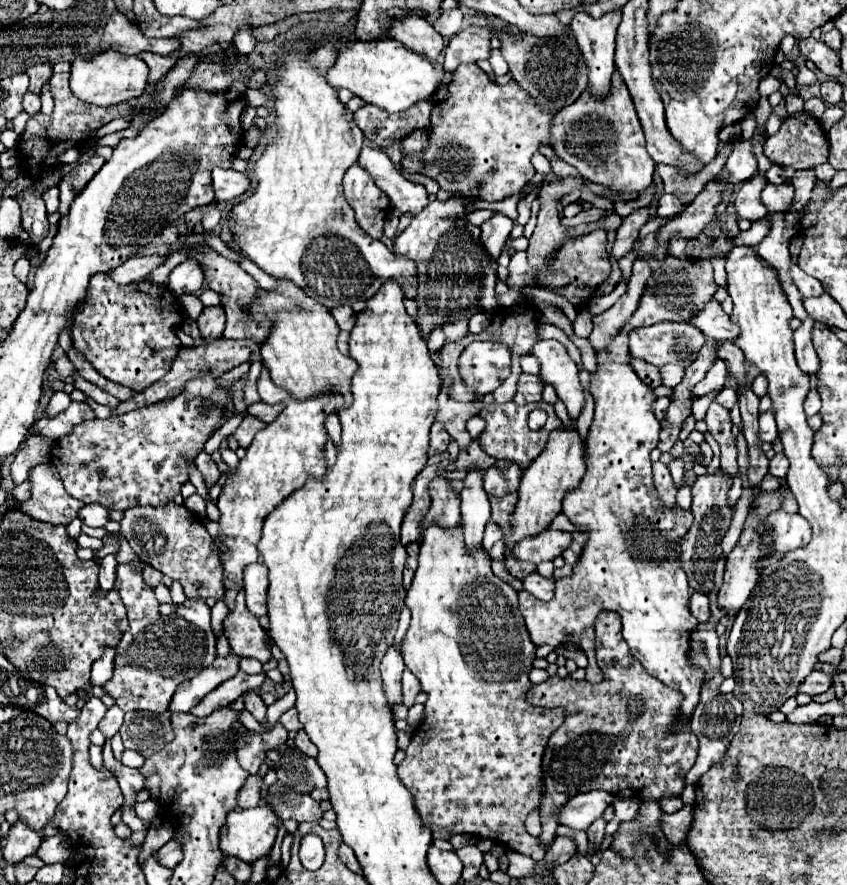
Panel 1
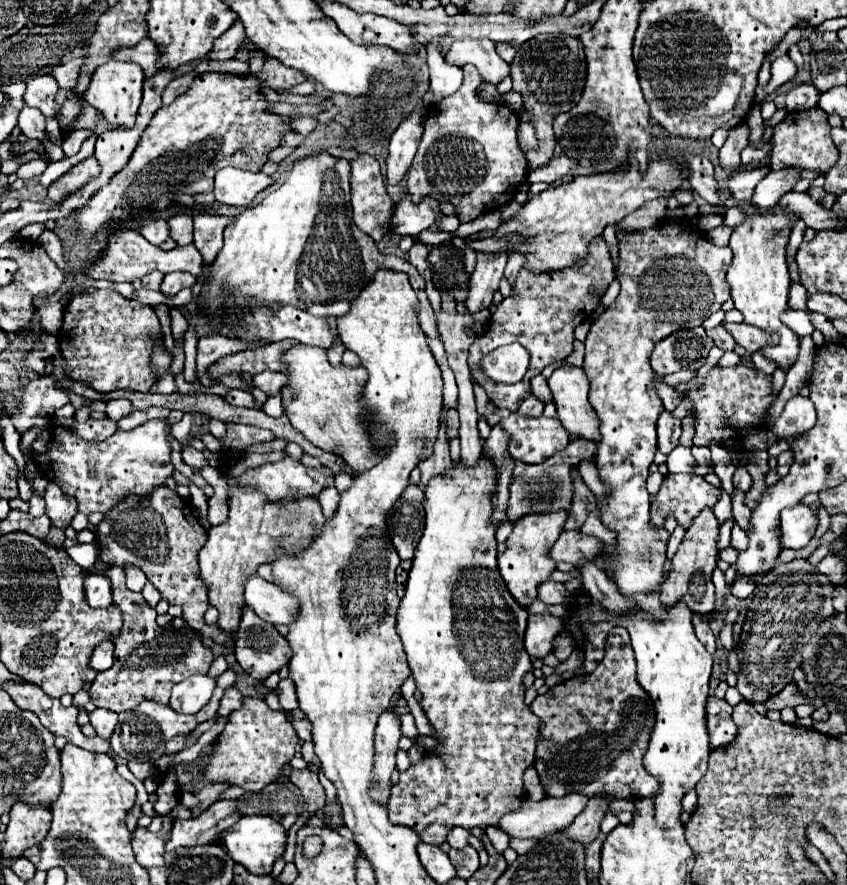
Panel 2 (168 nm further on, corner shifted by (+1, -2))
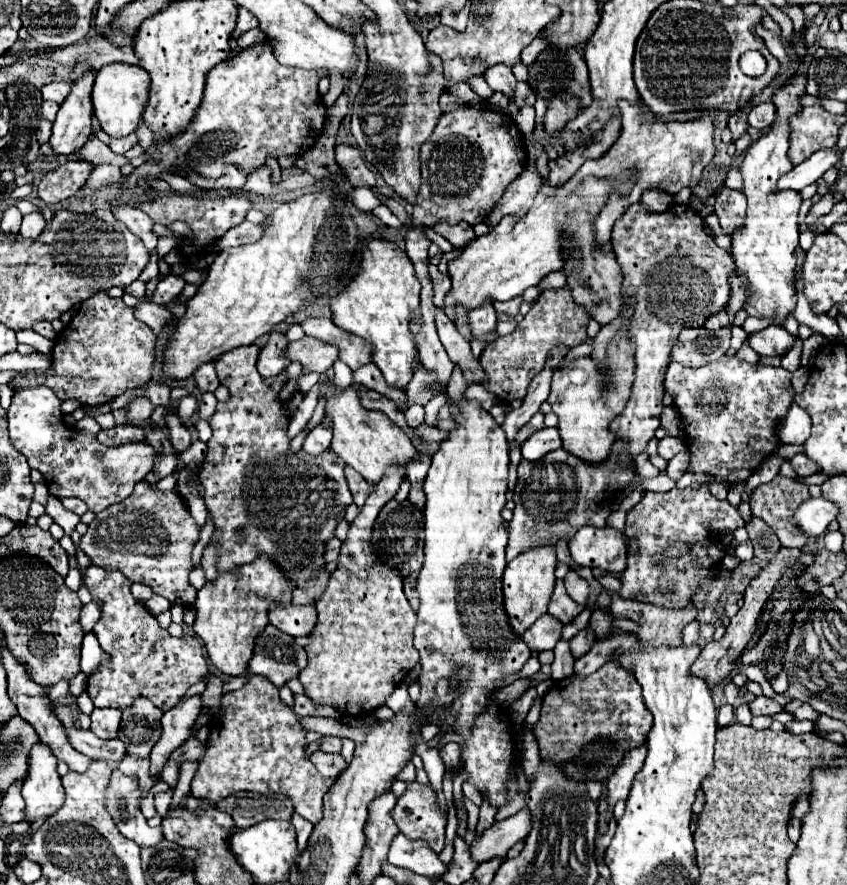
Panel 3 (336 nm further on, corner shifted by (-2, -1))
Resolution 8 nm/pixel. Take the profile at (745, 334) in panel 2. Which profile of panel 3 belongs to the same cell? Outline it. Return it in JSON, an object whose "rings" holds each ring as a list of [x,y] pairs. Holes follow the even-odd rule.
{"rings":[[[772,325],[772,327],[766,327],[754,335],[748,337],[748,343],[750,347],[760,353],[760,355],[766,355],[766,357],[772,357],[772,355],[786,355],[792,345],[794,345],[796,337],[790,335],[784,327],[778,327],[778,325]]]}

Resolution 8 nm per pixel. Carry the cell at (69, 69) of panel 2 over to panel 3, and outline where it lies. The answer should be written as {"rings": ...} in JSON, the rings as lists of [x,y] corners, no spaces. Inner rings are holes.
{"rings":[[[56,81],[56,83],[46,85],[46,87],[42,87],[42,99],[62,105],[66,95],[70,93],[70,85],[72,85],[70,81]]]}

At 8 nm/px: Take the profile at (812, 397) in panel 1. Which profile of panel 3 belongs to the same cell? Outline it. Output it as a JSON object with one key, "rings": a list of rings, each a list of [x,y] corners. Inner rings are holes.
{"rings":[[[792,405],[784,423],[778,429],[778,437],[782,443],[788,445],[804,445],[804,441],[810,437],[810,427],[812,423],[806,411],[802,411],[798,405]]]}

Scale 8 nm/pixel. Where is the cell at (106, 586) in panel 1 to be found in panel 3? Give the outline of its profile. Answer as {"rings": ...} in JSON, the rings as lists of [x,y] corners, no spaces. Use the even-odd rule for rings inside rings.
{"rings":[[[90,601],[88,605],[84,605],[84,607],[82,607],[80,623],[82,623],[84,633],[90,633],[90,631],[92,631],[92,627],[94,627],[94,625],[96,625],[96,621],[98,621],[98,617],[100,617],[100,611],[98,611],[98,605],[96,605],[94,601]]]}

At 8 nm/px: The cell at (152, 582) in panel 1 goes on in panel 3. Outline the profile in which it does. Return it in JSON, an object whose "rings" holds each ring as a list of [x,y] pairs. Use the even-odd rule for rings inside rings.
{"rings":[[[152,595],[144,605],[146,605],[146,609],[148,609],[152,615],[158,615],[158,613],[170,609],[170,601],[168,601],[168,599],[162,599],[160,595]]]}

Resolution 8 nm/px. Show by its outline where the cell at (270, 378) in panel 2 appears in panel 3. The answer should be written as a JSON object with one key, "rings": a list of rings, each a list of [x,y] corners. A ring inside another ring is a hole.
{"rings":[[[284,329],[270,333],[270,339],[258,357],[258,371],[262,377],[274,377],[288,367],[290,359],[286,359],[286,355],[282,355],[282,351],[286,351],[286,343],[290,343],[290,341],[288,341]]]}

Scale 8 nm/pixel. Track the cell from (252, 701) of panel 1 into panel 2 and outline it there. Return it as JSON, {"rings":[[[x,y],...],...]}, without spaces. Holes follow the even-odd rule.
{"rings":[[[227,688],[223,698],[221,698],[221,708],[219,708],[219,716],[229,716],[231,712],[239,710],[243,706],[243,696],[237,688]]]}

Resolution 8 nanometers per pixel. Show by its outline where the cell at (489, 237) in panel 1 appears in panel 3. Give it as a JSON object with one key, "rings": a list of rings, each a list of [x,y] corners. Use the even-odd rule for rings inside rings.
{"rings":[[[484,303],[478,309],[470,311],[470,329],[472,329],[472,339],[480,339],[486,341],[486,345],[490,345],[492,341],[498,339],[496,335],[496,311],[490,303]]]}

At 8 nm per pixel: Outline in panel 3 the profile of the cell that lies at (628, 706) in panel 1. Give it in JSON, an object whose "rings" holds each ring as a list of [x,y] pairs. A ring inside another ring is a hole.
{"rings":[[[612,659],[588,677],[572,675],[556,681],[542,699],[534,737],[540,745],[540,757],[556,763],[568,777],[576,781],[604,781],[616,771],[628,749],[646,741],[650,729],[652,715],[644,705],[642,687]]]}

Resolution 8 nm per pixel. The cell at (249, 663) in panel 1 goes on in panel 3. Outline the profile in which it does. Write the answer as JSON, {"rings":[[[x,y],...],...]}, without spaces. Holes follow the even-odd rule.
{"rings":[[[140,481],[128,499],[108,507],[106,511],[96,513],[94,521],[88,525],[88,531],[80,537],[80,549],[90,557],[90,561],[96,567],[102,567],[106,571],[118,569],[132,583],[148,585],[156,595],[166,597],[174,605],[180,605],[180,603],[192,605],[196,601],[196,589],[190,585],[188,575],[192,571],[190,555],[192,555],[194,541],[198,539],[198,535],[200,531],[184,499],[178,495],[178,491],[158,491],[158,489],[152,489],[146,481]]]}

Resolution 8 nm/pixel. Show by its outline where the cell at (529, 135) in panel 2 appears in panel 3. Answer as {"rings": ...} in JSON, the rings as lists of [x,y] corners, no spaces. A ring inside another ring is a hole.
{"rings":[[[526,105],[518,111],[518,117],[514,119],[518,123],[518,129],[524,133],[524,135],[530,135],[534,131],[534,107]]]}

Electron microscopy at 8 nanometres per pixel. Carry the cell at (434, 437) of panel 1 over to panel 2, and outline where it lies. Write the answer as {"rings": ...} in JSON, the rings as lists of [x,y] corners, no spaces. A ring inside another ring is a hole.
{"rings":[[[449,410],[449,412],[447,412],[447,420],[445,420],[445,424],[447,424],[447,438],[449,438],[449,440],[457,438],[457,430],[459,430],[459,416],[457,416],[457,412],[455,412],[455,410]]]}

